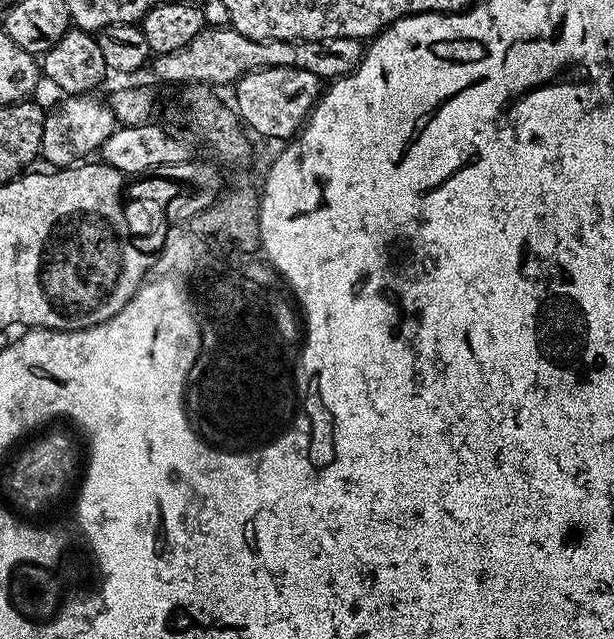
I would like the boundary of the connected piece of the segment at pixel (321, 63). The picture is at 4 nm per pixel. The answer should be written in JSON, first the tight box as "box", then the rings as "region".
{"box":[149,27,364,87],"region":[[[205,27],[185,47],[172,53],[158,54],[150,62],[149,69],[155,72],[155,77],[159,81],[187,81],[186,83],[198,83],[208,87],[216,87],[215,85],[231,87],[245,74],[252,73],[255,69],[269,67],[297,67],[313,71],[313,75],[317,75],[320,79],[334,79],[344,77],[346,73],[354,73],[355,68],[361,63],[364,52],[364,42],[358,37],[339,37],[333,44],[322,41],[254,41],[230,27]]]}

